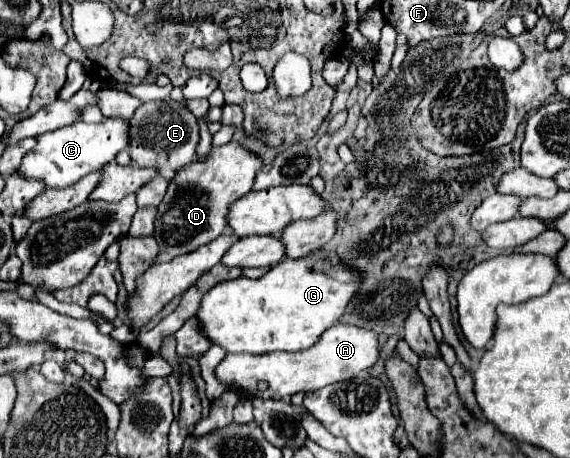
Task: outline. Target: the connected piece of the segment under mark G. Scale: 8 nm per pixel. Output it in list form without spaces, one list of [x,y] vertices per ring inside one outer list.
[[[316,250],[302,258],[284,258],[276,268],[270,268],[262,278],[250,280],[246,276],[240,276],[236,280],[220,282],[210,292],[204,294],[198,320],[204,330],[204,334],[212,340],[212,344],[220,344],[228,352],[248,352],[248,354],[266,354],[274,350],[304,350],[312,348],[320,336],[340,320],[344,314],[344,308],[352,302],[352,296],[356,296],[356,288],[360,286],[362,272],[348,268],[336,252]]]

